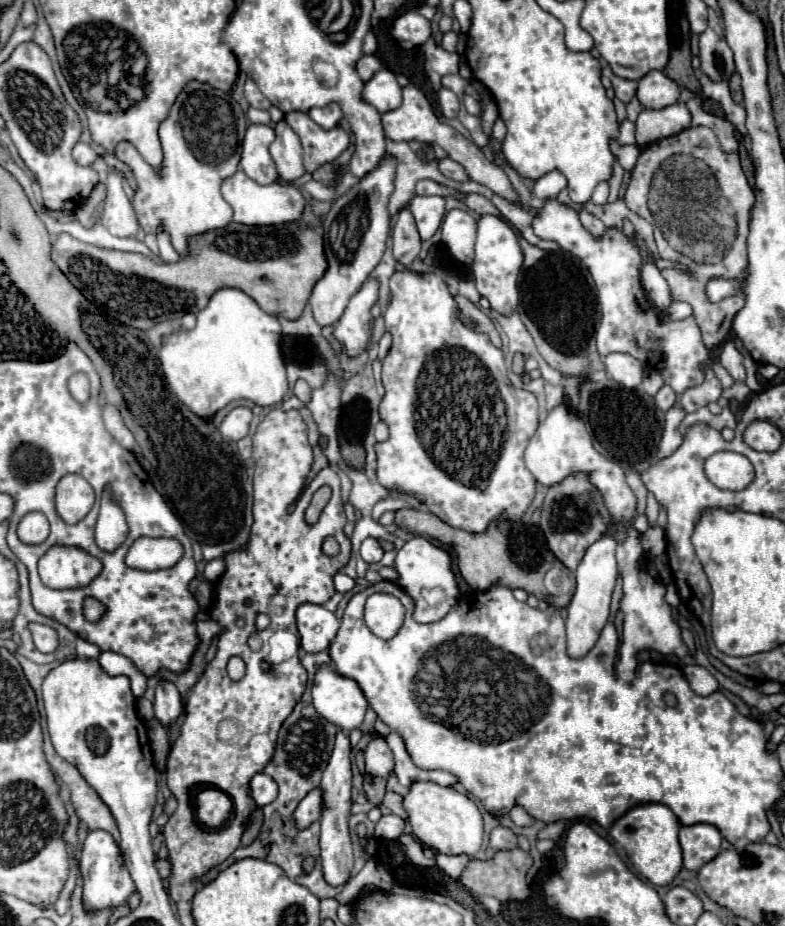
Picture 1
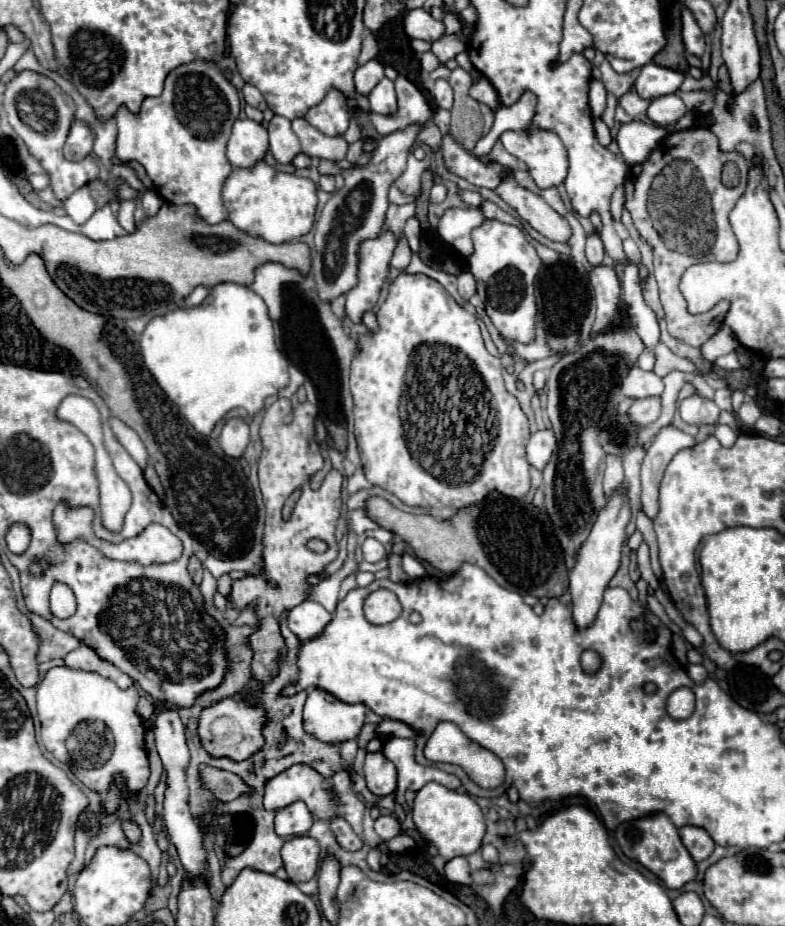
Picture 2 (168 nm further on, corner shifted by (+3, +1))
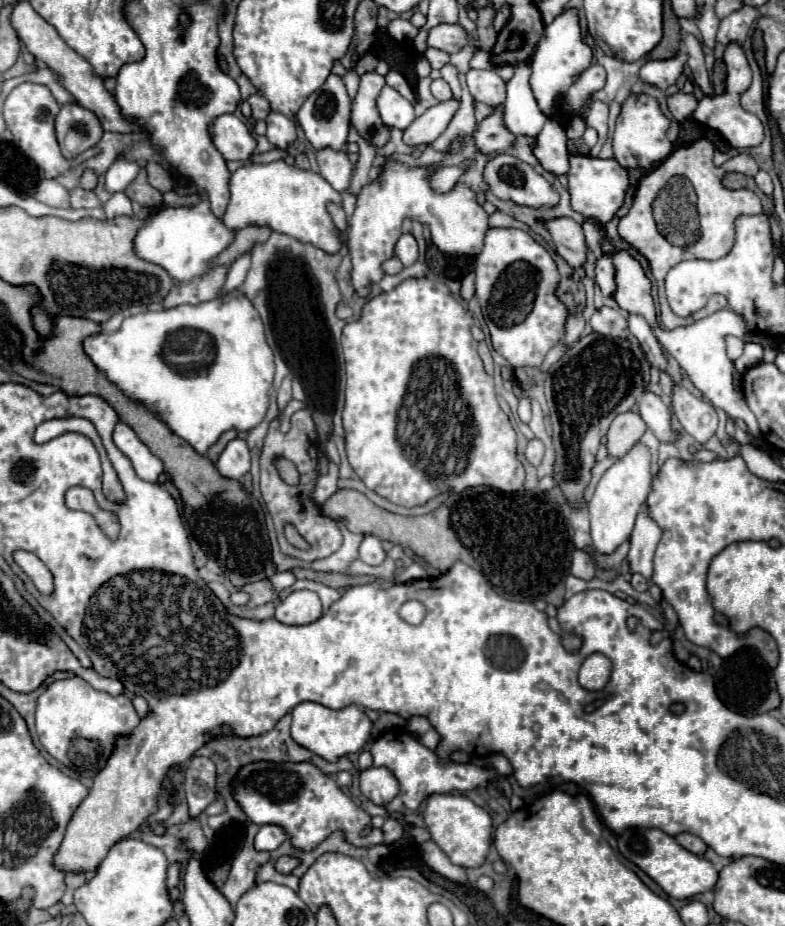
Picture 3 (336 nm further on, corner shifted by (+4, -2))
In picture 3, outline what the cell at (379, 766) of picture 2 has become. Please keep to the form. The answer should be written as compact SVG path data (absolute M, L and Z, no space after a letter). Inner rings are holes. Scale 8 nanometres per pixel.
M368 768L360 774L360 792L378 806L386 806L398 794L398 782L388 768Z

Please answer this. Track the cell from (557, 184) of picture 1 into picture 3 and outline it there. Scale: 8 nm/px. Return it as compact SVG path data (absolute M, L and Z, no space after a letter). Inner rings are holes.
M548 116L544 130L538 134L536 138L536 146L534 146L534 154L540 160L540 164L554 172L554 174L566 174L570 164L568 164L568 148L566 148L566 132L562 122L558 122L556 118Z

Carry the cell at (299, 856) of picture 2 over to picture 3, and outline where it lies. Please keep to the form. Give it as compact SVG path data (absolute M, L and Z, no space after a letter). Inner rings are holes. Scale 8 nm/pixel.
M282 856L282 858L278 858L278 860L276 860L274 868L276 868L280 874L290 874L290 872L294 870L294 866L296 866L296 864L298 864L298 860L296 860L296 858Z

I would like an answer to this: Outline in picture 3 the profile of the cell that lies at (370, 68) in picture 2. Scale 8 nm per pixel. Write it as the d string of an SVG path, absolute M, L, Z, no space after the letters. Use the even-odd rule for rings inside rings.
M376 72L364 74L360 78L360 90L352 100L350 112L350 126L356 128L358 136L362 136L374 148L382 148L390 140L390 130L376 110L376 98L384 84L384 76Z

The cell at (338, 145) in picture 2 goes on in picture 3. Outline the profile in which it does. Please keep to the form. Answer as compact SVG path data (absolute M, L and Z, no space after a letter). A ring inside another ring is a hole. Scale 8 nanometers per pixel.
M324 148L324 150L316 152L316 160L318 160L320 176L336 192L348 190L350 178L352 178L352 164L350 164L346 152L334 152L332 148Z

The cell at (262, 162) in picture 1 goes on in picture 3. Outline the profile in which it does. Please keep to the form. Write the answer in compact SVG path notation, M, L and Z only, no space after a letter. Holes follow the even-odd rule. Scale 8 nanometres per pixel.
M222 114L208 126L212 144L224 156L224 160L246 162L256 148L256 140L248 132L246 124L234 114Z

